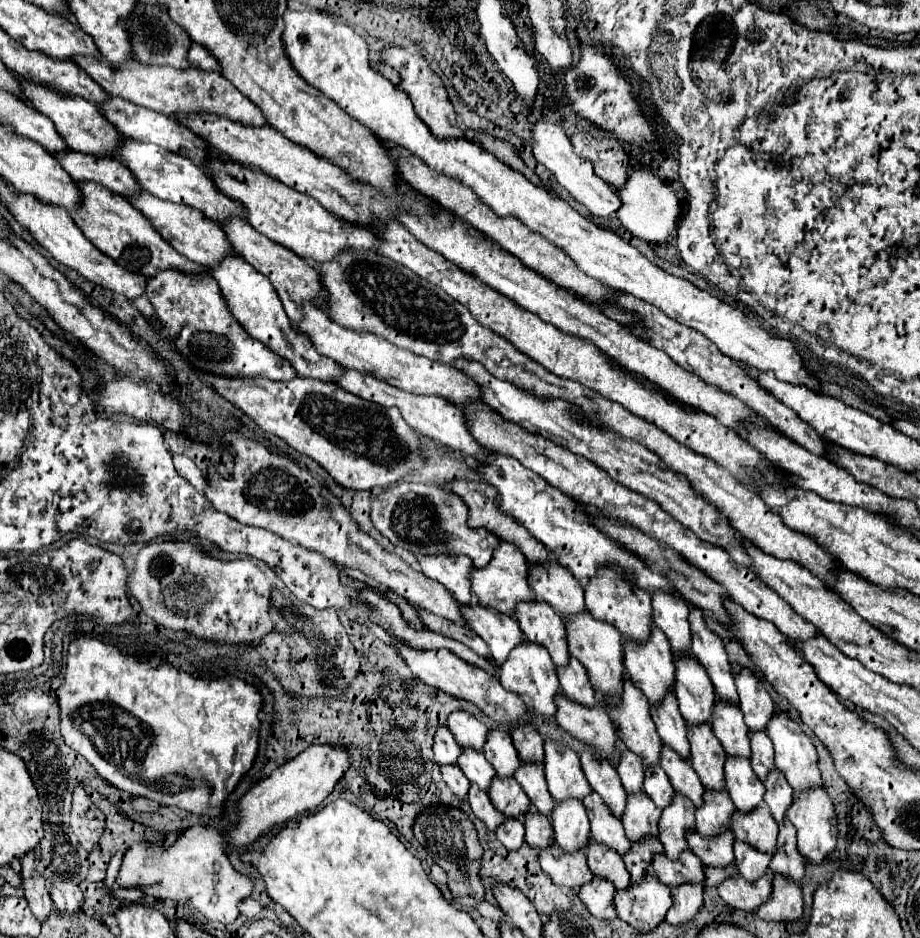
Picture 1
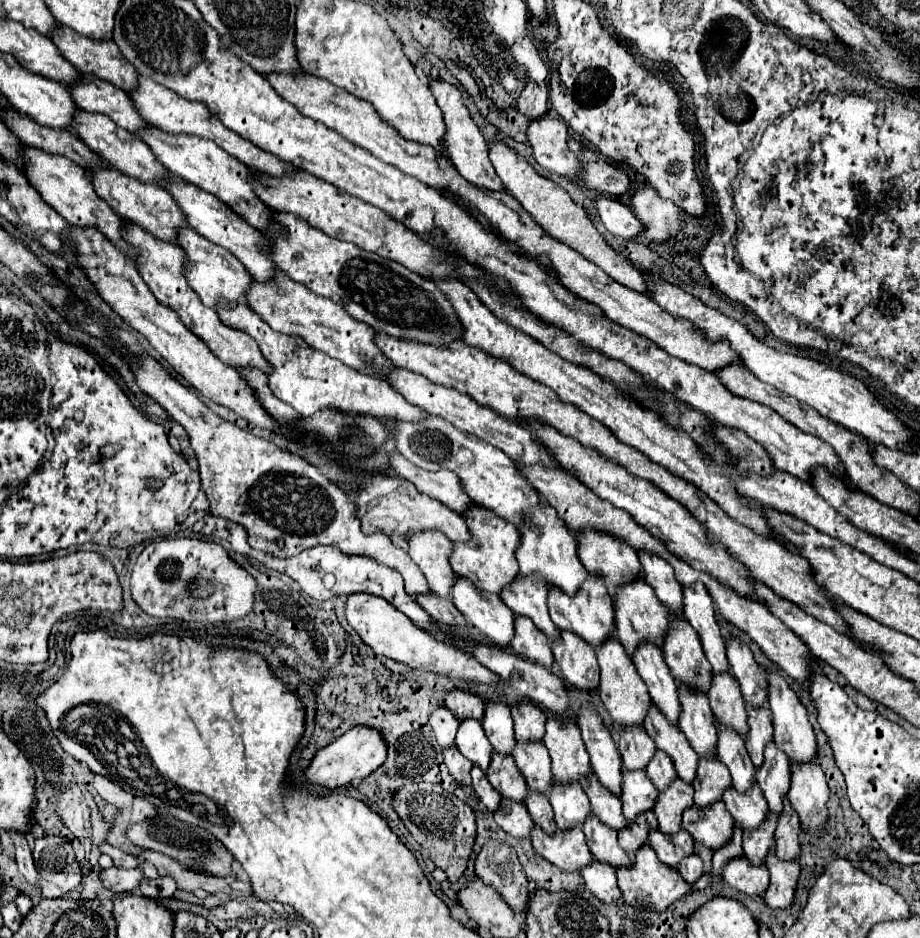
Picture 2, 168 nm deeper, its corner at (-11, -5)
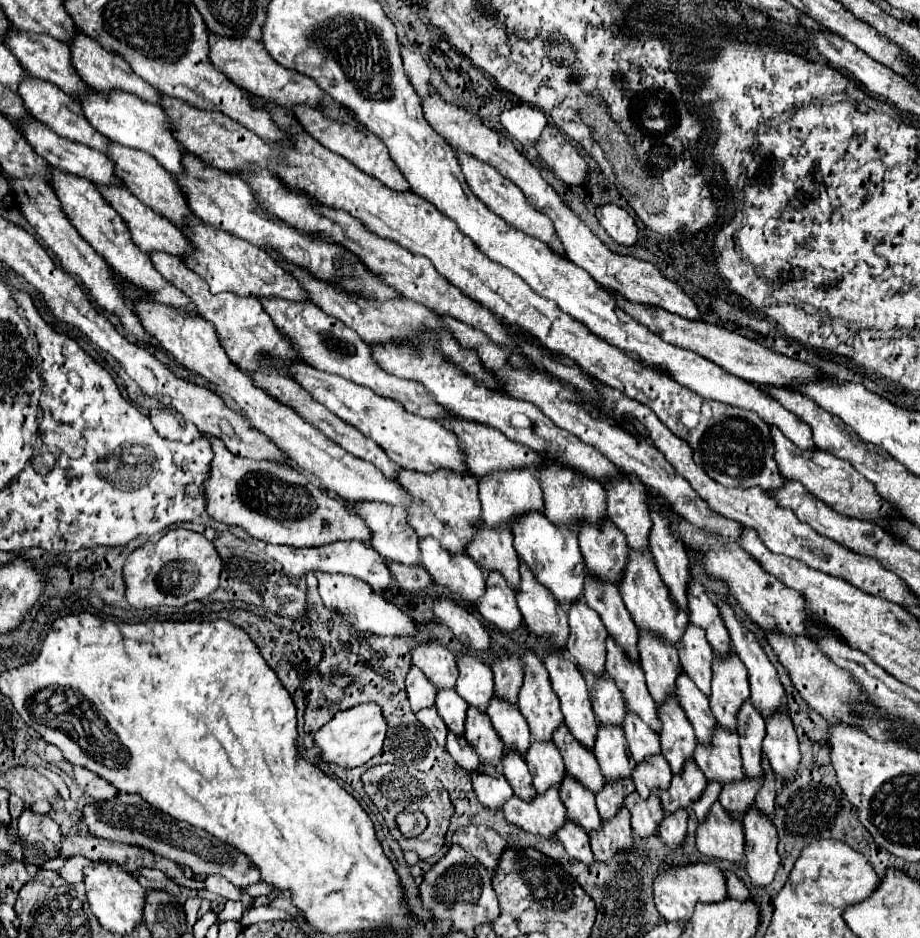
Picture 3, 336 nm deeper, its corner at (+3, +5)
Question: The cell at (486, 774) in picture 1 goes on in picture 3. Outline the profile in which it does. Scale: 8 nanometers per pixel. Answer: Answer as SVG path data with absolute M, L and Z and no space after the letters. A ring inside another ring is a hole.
M438 689L436 691L436 709L442 715L446 727L456 735L464 735L464 717L466 717L466 701L458 697L456 689Z

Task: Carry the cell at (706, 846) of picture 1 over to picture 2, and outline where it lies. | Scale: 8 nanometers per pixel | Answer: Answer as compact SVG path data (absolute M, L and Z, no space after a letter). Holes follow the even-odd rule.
M714 803L712 807L690 807L684 811L682 827L694 837L694 841L716 851L730 843L734 833L734 819L728 815L724 803Z

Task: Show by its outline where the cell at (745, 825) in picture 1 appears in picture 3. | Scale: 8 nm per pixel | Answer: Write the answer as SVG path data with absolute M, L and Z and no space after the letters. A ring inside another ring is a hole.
M716 725L710 745L698 741L698 749L694 751L694 761L698 763L706 779L718 779L722 783L730 783L744 777L738 735L726 733L722 725Z

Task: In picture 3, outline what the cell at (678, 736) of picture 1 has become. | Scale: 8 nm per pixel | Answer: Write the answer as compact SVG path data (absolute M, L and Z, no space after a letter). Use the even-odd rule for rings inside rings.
M586 573L584 599L602 617L604 627L616 639L616 643L622 649L626 649L628 657L632 661L638 661L638 649L636 649L638 629L636 629L628 609L624 607L624 601L622 601L618 589L614 589L614 585L598 585L598 581L594 581L594 577L590 577L590 573Z

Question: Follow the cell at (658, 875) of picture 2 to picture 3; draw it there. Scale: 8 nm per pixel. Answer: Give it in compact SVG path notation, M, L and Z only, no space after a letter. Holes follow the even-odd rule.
M626 807L618 809L618 817L614 817L614 821L602 821L602 829L588 835L590 835L590 847L594 857L600 861L612 859L632 843L628 809Z

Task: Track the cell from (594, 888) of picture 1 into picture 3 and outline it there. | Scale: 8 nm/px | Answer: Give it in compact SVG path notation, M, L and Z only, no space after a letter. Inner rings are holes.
M566 819L566 825L562 827L562 831L558 831L556 837L560 839L570 857L582 863L594 863L594 855L588 843L588 833L580 825L574 825L574 821Z

